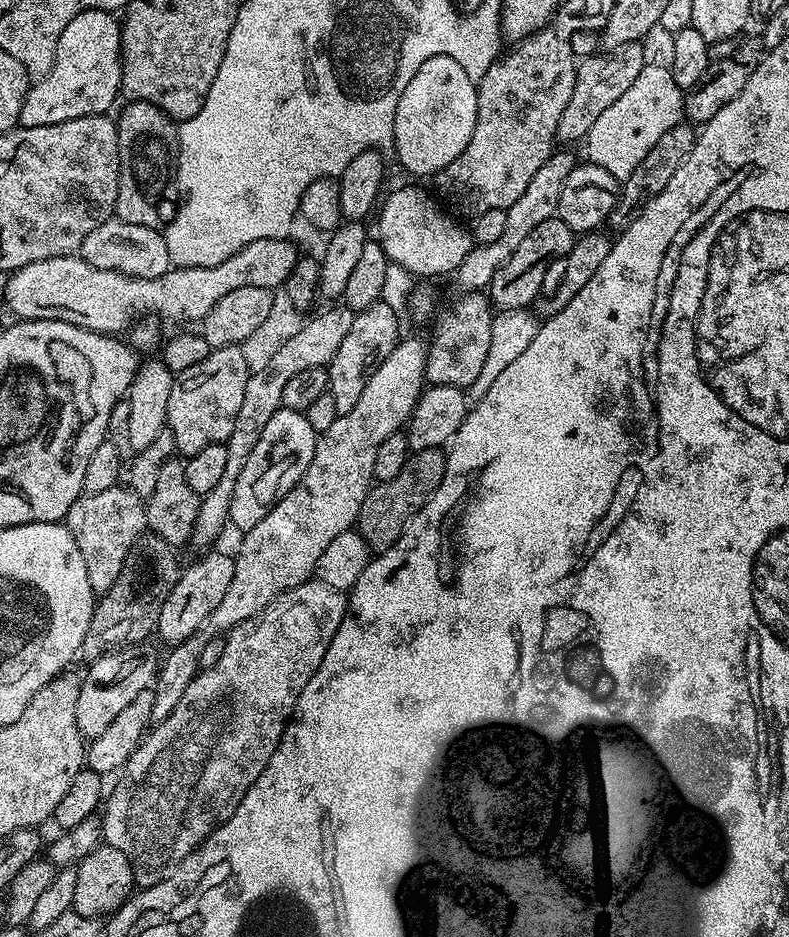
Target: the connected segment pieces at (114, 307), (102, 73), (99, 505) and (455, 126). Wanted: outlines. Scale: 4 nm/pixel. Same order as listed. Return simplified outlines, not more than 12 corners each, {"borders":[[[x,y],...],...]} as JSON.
{"borders":[[[262,238],[226,262],[158,278],[80,255],[7,277],[20,320],[120,334],[153,312],[203,321],[242,286],[279,289],[298,259]],[[86,10],[29,87],[19,127],[98,116],[121,95],[121,21]],[[126,486],[84,492],[66,527],[97,597],[145,535],[145,501]],[[424,58],[398,98],[400,164],[435,177],[470,142],[478,84]]]}

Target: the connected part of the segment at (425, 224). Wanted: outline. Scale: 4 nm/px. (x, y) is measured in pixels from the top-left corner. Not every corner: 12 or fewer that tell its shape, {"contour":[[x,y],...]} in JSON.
{"contour":[[416,186],[379,205],[378,242],[413,276],[455,273],[471,231]]}

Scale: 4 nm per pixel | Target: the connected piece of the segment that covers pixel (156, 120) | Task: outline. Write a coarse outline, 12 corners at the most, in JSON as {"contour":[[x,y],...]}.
{"contour":[[132,100],[116,120],[115,219],[163,229],[178,207],[172,117]]}

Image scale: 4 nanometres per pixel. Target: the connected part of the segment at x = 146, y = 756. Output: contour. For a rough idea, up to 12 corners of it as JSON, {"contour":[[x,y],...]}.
{"contour":[[348,596],[227,633],[102,808],[140,888],[238,810]]}

